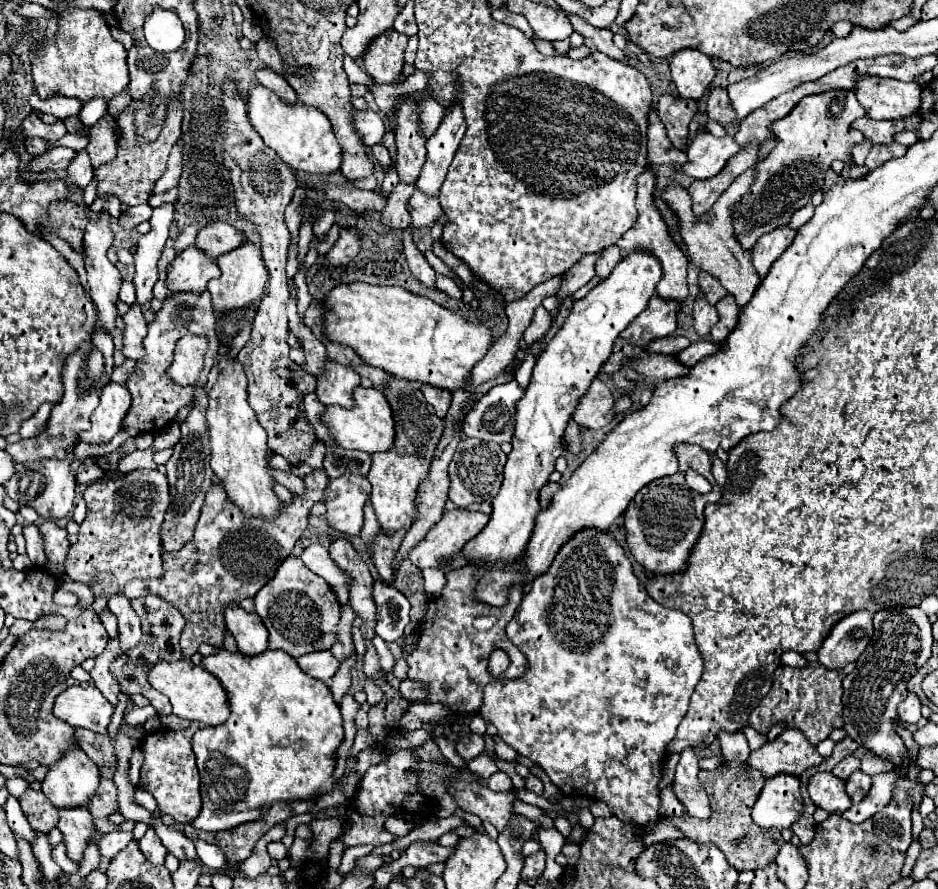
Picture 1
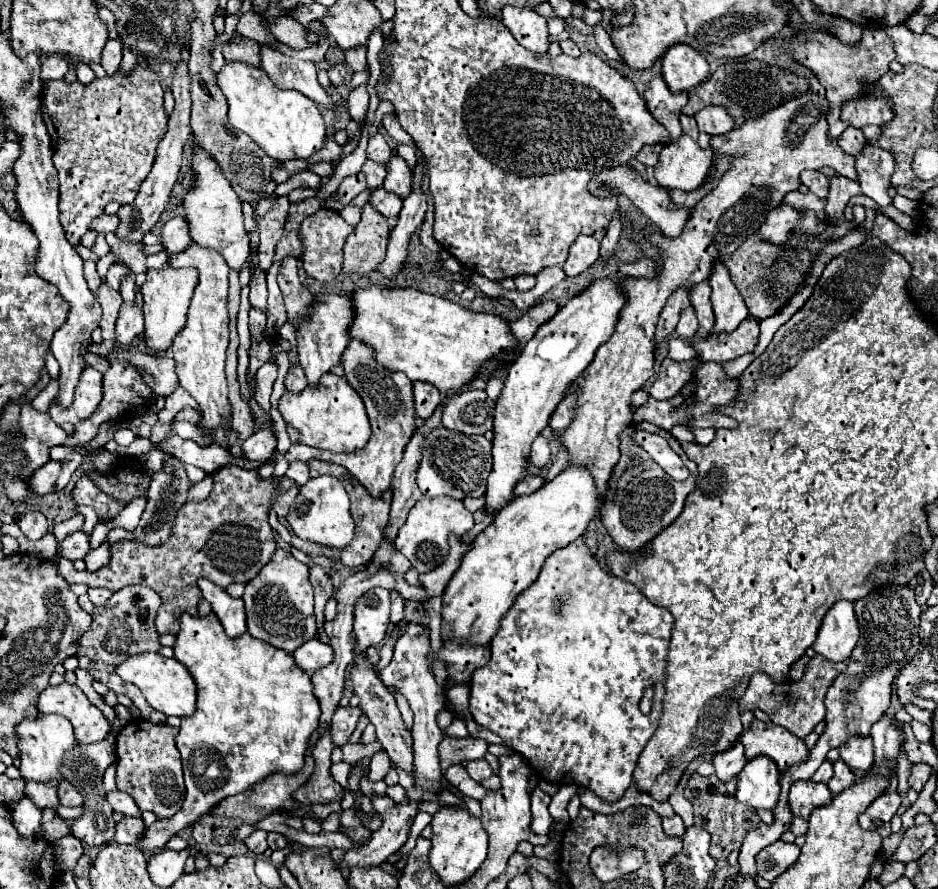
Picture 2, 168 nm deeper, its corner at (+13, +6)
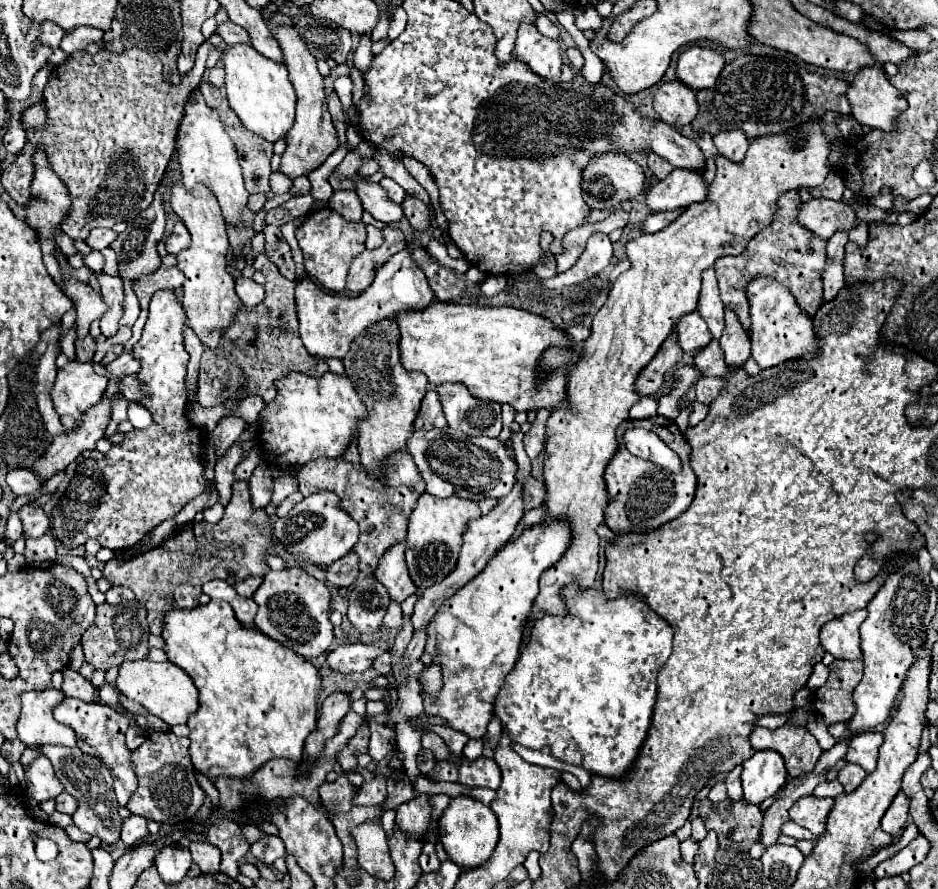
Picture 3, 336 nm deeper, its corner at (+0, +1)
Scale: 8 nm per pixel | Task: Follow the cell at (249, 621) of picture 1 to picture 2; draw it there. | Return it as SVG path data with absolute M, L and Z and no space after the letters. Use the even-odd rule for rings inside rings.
M199 580L199 588L203 592L203 598L211 604L213 614L219 618L219 622L225 628L225 634L229 638L239 638L247 632L245 624L245 610L243 600L231 598L223 588L217 584L211 584L209 580Z

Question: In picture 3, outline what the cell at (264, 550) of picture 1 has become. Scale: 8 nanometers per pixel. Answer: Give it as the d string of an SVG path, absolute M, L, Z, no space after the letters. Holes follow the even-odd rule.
M236 481L232 485L232 499L224 509L224 517L216 525L190 523L182 531L174 533L160 547L150 549L130 561L112 559L104 567L104 577L114 585L128 585L136 601L148 611L148 627L152 635L160 635L162 617L170 609L188 609L198 605L200 587L210 579L226 579L234 583L230 573L238 579L260 575L270 569L264 563L268 549L272 547L272 523L264 509L254 511L248 497L248 481Z

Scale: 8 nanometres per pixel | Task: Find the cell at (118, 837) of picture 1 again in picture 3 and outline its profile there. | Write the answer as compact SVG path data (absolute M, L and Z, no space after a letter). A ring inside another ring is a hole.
M44 745L42 753L50 759L64 791L76 797L78 801L78 809L72 815L74 825L84 833L100 837L104 843L116 843L120 839L122 819L118 815L116 795L112 793L112 775L108 773L104 761L98 761L96 757L82 753L78 747L64 747L64 745Z

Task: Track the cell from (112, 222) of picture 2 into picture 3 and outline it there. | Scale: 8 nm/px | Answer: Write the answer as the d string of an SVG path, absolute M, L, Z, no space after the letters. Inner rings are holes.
M92 229L86 237L86 243L90 249L104 249L116 239L116 233L112 229Z

